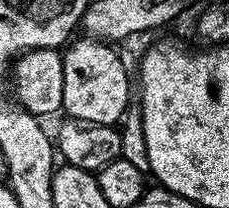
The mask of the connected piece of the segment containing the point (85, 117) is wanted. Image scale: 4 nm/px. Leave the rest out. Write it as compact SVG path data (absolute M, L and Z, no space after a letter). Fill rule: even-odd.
M74 40L63 53L64 112L72 120L84 121L87 125L116 126L129 105L129 73L112 44L80 40Z

